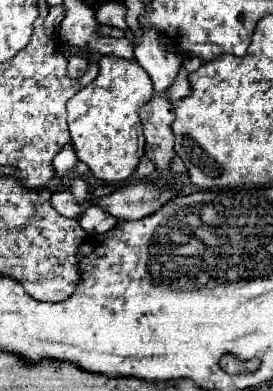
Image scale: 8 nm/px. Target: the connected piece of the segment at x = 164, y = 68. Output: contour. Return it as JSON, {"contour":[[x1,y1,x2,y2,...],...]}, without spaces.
{"contour":[[145,28,145,36,141,44,139,48,135,48,135,60,149,74,155,92,165,94,173,86,183,66,183,58,177,54,167,54,167,50,159,46,159,36,161,34,157,34,157,30]]}

